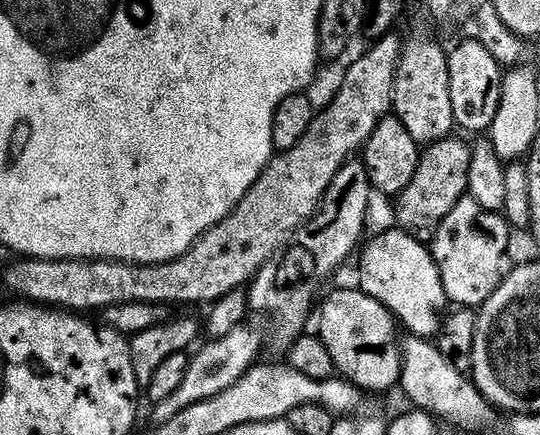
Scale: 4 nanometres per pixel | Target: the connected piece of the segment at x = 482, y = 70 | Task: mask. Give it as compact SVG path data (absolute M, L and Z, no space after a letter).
M471 41L458 44L448 55L450 101L459 130L487 132L498 113L505 72L500 71L499 61L487 51L488 49L483 43Z

